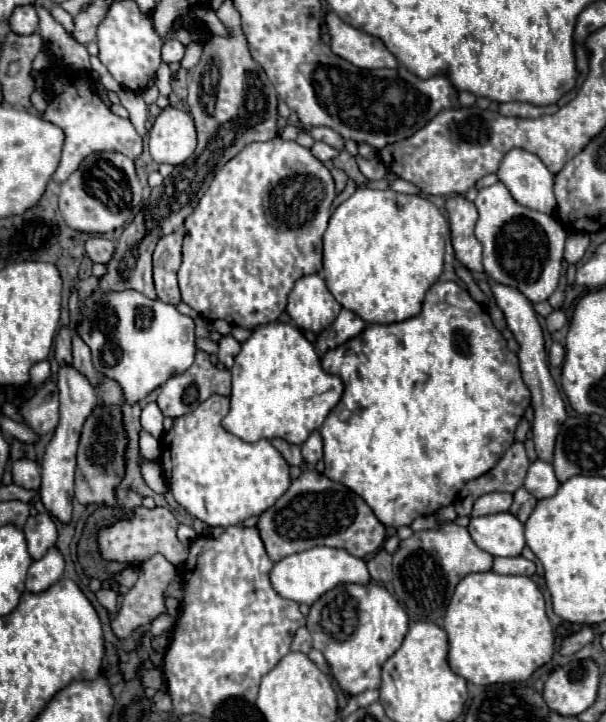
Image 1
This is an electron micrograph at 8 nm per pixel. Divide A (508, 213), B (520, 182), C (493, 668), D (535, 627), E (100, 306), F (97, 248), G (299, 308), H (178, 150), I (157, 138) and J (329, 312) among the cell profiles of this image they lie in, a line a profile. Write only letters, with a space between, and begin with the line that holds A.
A
B
C D
E
F
G J
H I

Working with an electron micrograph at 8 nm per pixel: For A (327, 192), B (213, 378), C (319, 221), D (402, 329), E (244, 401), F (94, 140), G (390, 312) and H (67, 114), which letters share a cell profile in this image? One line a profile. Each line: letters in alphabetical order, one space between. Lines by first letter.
A C
B
D
E
F H
G

